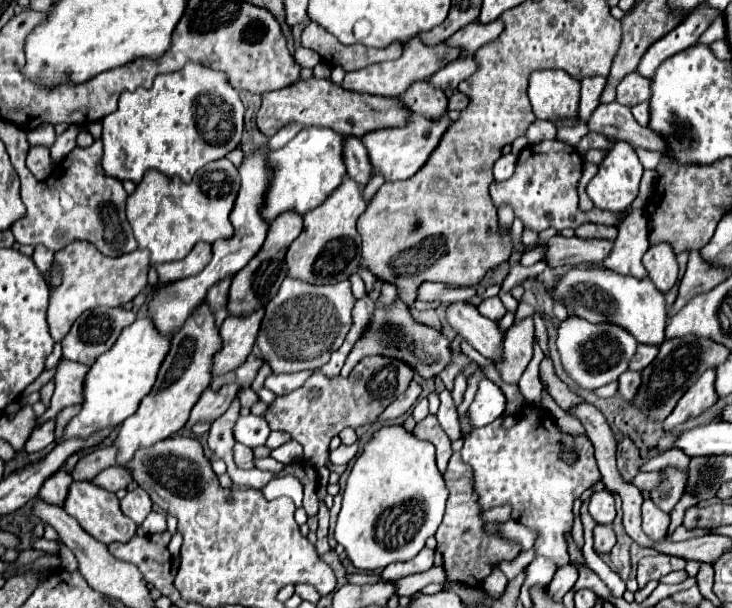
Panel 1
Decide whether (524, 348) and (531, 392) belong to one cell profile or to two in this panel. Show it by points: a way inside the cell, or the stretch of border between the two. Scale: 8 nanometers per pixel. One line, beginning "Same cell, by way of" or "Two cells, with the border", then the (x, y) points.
Two cells, with the border (518, 385), (518, 382), (522, 377), (522, 374), (524, 373), (526, 367), (533, 358), (535, 341)

